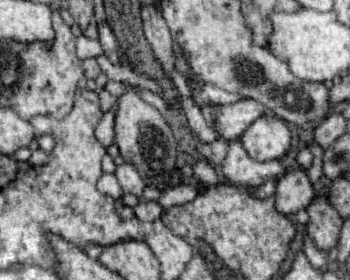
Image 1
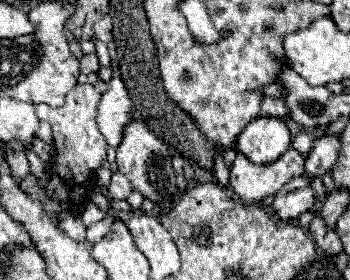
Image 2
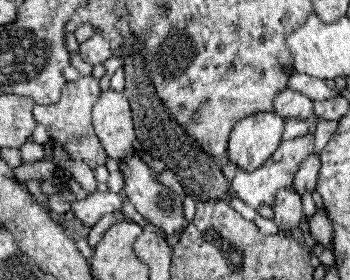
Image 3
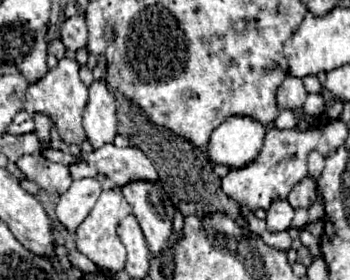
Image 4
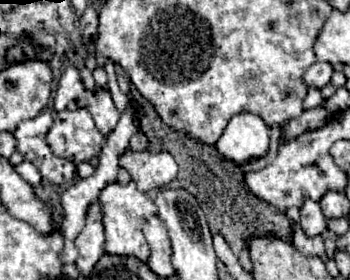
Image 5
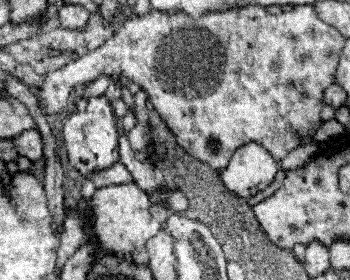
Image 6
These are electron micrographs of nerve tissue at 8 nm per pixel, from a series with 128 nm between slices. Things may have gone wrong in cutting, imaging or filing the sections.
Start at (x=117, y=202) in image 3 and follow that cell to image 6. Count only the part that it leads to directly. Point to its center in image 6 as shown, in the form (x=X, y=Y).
(x=73, y=273)

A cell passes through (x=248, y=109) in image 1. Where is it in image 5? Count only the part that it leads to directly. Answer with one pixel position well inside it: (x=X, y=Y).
(x=320, y=74)

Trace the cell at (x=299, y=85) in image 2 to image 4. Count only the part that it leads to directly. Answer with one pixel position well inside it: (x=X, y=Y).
(x=315, y=104)

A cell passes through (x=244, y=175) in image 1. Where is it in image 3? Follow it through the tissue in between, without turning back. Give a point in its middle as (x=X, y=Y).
(x=281, y=169)

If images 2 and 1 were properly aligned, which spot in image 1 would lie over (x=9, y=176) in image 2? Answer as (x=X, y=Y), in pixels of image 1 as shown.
(x=4, y=180)

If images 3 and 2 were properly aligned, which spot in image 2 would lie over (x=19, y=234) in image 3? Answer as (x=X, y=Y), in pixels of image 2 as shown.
(x=23, y=227)

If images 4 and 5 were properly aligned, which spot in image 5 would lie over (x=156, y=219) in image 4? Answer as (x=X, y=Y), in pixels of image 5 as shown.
(x=184, y=217)

